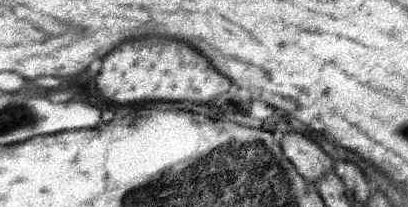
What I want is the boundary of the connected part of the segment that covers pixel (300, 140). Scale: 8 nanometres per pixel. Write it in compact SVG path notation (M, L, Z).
M291 131L285 132L281 139L284 156L293 163L297 172L307 180L307 183L319 183L319 178L335 169L334 160L317 145L303 135Z

